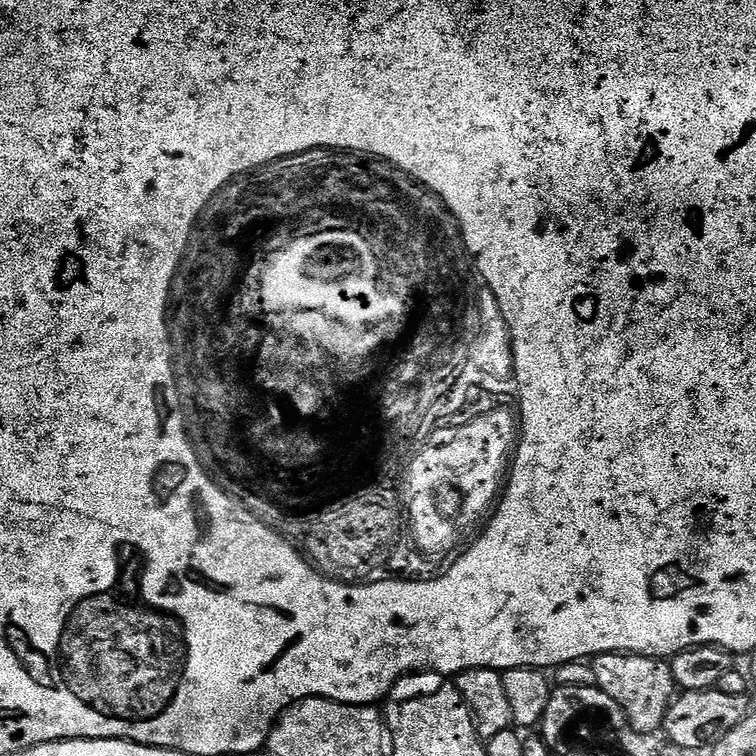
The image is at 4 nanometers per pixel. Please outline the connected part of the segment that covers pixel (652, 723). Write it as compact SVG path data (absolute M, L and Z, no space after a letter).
M604 652L590 660L596 679L595 687L604 693L612 704L622 706L628 728L639 734L659 733L678 689L667 659L655 656L634 656L627 652Z

